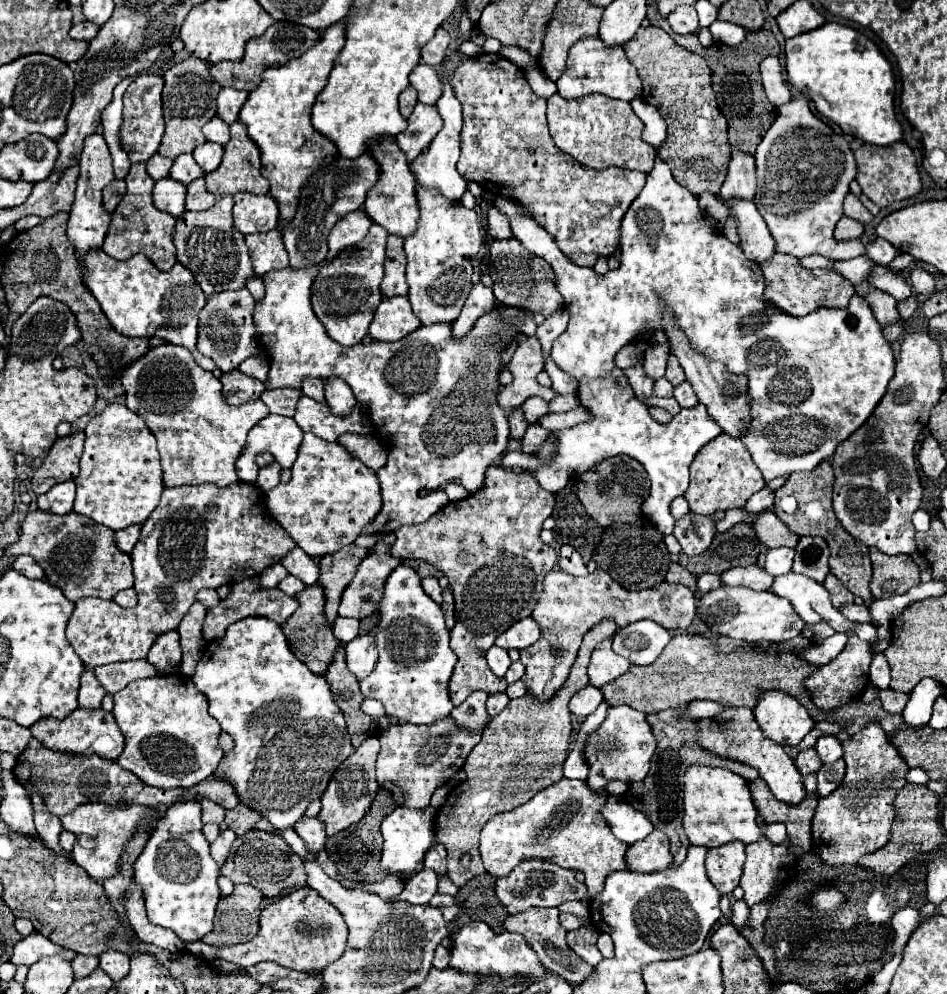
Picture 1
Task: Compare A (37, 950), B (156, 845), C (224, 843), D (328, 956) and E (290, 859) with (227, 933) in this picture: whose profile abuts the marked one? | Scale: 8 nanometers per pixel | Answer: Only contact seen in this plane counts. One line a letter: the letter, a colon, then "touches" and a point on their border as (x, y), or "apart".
A: apart
B: touches (213, 919)
C: apart
D: touches (237, 943)
E: touches (254, 887)

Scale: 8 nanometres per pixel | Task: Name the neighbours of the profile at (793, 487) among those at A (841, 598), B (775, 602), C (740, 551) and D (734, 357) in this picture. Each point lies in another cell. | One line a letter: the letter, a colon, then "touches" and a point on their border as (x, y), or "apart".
A: touches (842, 584)
B: apart
C: apart
D: touches (811, 469)

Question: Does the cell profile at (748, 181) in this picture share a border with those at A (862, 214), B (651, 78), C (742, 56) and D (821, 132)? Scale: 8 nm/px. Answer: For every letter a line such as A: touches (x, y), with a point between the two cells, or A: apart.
A: apart
B: touches (726, 172)
C: touches (743, 150)
D: touches (755, 177)

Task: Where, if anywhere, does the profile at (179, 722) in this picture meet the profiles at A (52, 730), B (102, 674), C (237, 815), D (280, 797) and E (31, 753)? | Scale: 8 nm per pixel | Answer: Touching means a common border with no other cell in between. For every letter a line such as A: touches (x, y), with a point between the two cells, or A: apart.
A: touches (122, 734)
B: touches (138, 680)
C: apart
D: touches (207, 703)
E: touches (159, 787)

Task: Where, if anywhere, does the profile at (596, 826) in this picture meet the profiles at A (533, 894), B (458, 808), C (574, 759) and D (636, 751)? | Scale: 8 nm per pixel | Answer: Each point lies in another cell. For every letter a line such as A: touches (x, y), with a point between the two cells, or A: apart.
A: touches (538, 859)
B: touches (505, 811)
C: touches (574, 779)
D: touches (593, 791)

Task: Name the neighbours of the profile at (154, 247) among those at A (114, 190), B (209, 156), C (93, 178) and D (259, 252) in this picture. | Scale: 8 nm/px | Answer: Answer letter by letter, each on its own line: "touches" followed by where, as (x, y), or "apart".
A: touches (123, 197)
B: apart
C: touches (108, 229)
D: apart

